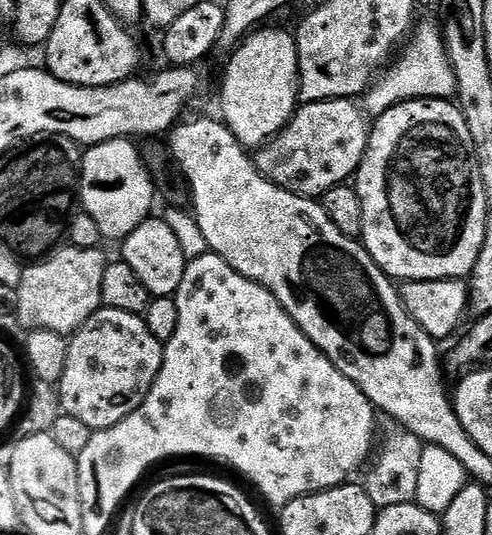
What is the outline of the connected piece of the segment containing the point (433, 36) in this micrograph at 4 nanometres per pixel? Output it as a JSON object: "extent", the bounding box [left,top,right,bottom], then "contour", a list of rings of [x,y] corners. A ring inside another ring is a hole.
{"extent":[364,23,455,118],"contour":[[[419,23],[393,63],[366,89],[364,108],[371,117],[377,118],[405,100],[450,100],[455,92],[454,71],[442,41],[441,27],[437,23]]]}

